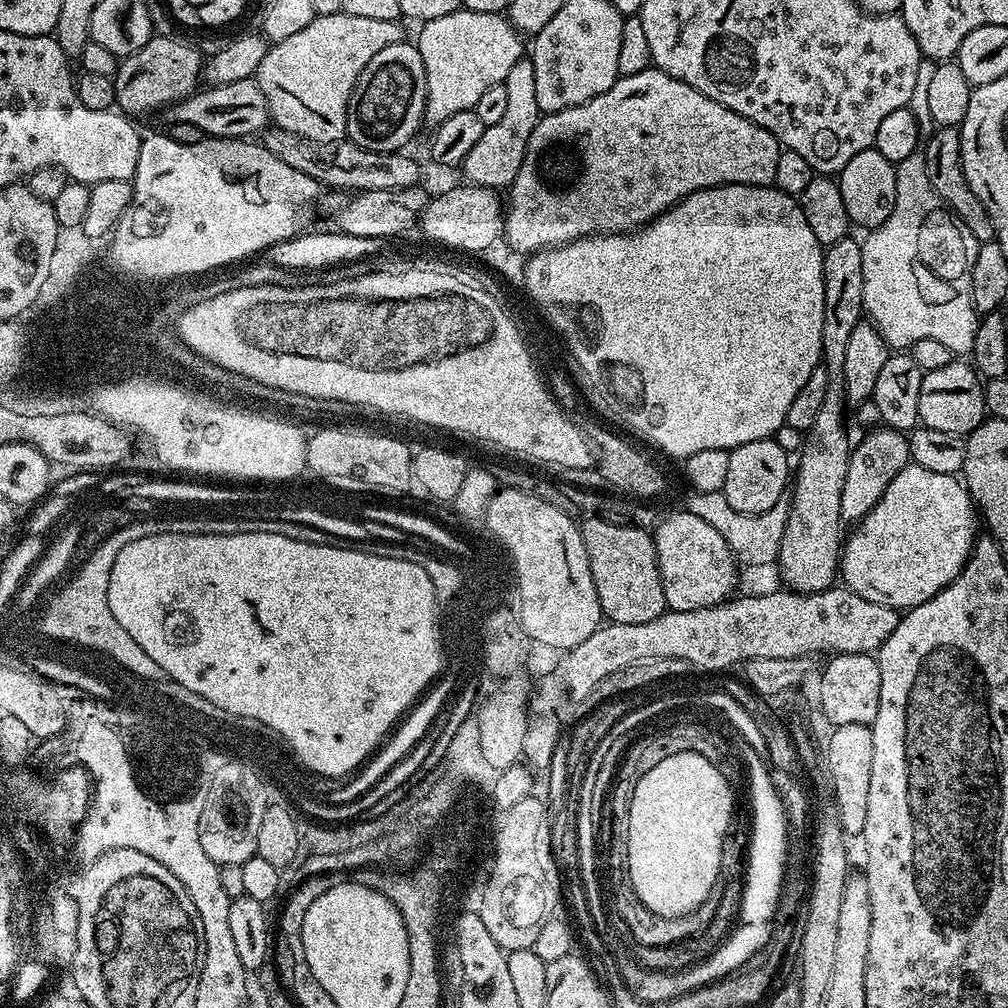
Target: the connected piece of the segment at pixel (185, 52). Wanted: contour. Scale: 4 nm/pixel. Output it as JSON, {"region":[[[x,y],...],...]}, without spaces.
{"region":[[[153,35],[153,38],[135,54],[125,57],[118,65],[118,71],[113,77],[117,107],[128,116],[144,114],[154,108],[163,109],[182,100],[197,89],[199,78],[201,80],[204,70],[204,58],[192,46],[176,40],[174,36]]]}

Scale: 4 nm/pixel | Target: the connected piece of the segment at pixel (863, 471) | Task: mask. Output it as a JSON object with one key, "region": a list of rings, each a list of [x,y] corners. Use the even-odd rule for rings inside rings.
{"region":[[[877,426],[863,433],[860,441],[855,441],[852,457],[846,470],[846,482],[842,485],[840,503],[841,521],[859,522],[886,494],[886,486],[910,463],[908,437],[896,428]]]}

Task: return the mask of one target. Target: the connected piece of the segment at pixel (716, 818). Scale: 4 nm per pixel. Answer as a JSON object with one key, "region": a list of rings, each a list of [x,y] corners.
{"region":[[[670,751],[664,754],[664,764],[656,767],[656,772],[648,772],[640,784],[639,790],[634,790],[634,802],[632,804],[632,882],[636,883],[636,888],[640,888],[640,896],[643,900],[648,900],[651,908],[656,908],[656,912],[670,914],[675,912],[688,912],[688,908],[693,908],[696,900],[704,896],[704,892],[716,888],[716,879],[720,876],[720,859],[724,856],[724,839],[728,836],[728,823],[732,820],[732,788],[728,785],[728,780],[714,766],[715,763],[704,754],[699,756],[673,756]]]}

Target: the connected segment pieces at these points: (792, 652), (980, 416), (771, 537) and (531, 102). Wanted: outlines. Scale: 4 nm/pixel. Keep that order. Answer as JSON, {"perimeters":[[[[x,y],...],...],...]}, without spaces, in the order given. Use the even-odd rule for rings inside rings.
{"perimeters":[[[[833,586],[825,592],[794,592],[779,590],[768,592],[765,596],[740,596],[729,598],[723,604],[715,604],[709,608],[674,612],[665,610],[658,618],[651,622],[637,624],[601,623],[599,628],[586,638],[586,642],[578,642],[578,646],[567,649],[560,660],[560,676],[548,676],[540,684],[540,708],[548,712],[560,704],[564,696],[564,688],[572,691],[571,699],[582,699],[602,678],[614,674],[614,670],[622,670],[631,664],[647,662],[649,660],[665,660],[666,658],[682,658],[693,669],[705,668],[708,672],[720,672],[731,664],[743,665],[749,660],[757,658],[798,659],[811,657],[814,652],[828,652],[827,654],[854,654],[855,652],[875,653],[894,634],[900,616],[897,609],[890,606],[878,606],[878,602],[866,602],[866,598],[858,598],[849,588]]],[[[953,358],[946,366],[924,373],[922,390],[918,390],[918,414],[919,423],[925,428],[967,437],[986,419],[984,384],[975,367],[960,360],[963,359]]],[[[785,489],[779,495],[778,501],[762,514],[746,515],[734,510],[727,502],[724,493],[718,491],[695,492],[689,495],[684,504],[685,511],[695,514],[702,521],[713,526],[730,546],[733,556],[739,563],[750,566],[773,565],[778,550],[781,548],[782,533],[785,530],[786,518],[789,516],[789,506],[792,501],[791,489]]],[[[521,58],[514,62],[503,84],[506,86],[507,95],[504,117],[499,122],[494,122],[494,126],[484,129],[482,138],[478,138],[474,150],[466,154],[462,165],[464,176],[468,179],[465,181],[478,188],[501,190],[500,188],[507,189],[512,185],[518,174],[518,166],[522,166],[522,158],[526,154],[526,142],[530,142],[530,134],[534,134],[534,126],[538,126],[542,115],[536,98],[531,59]]]]}

